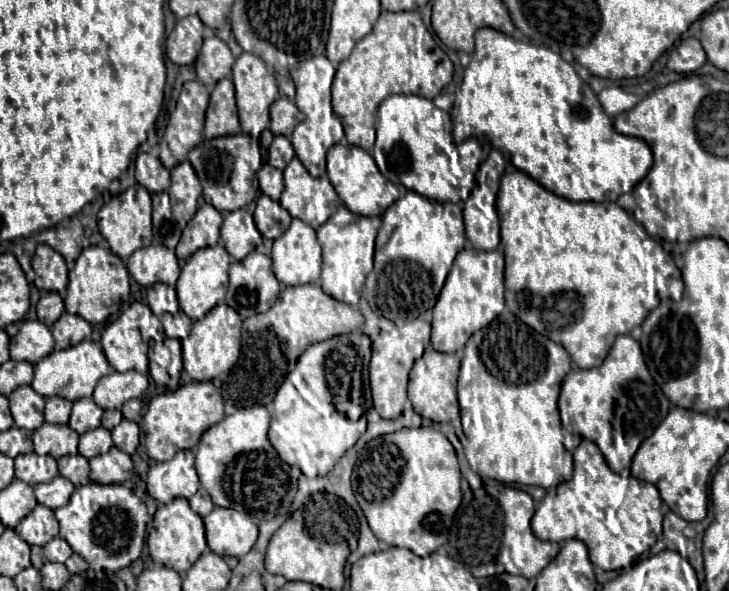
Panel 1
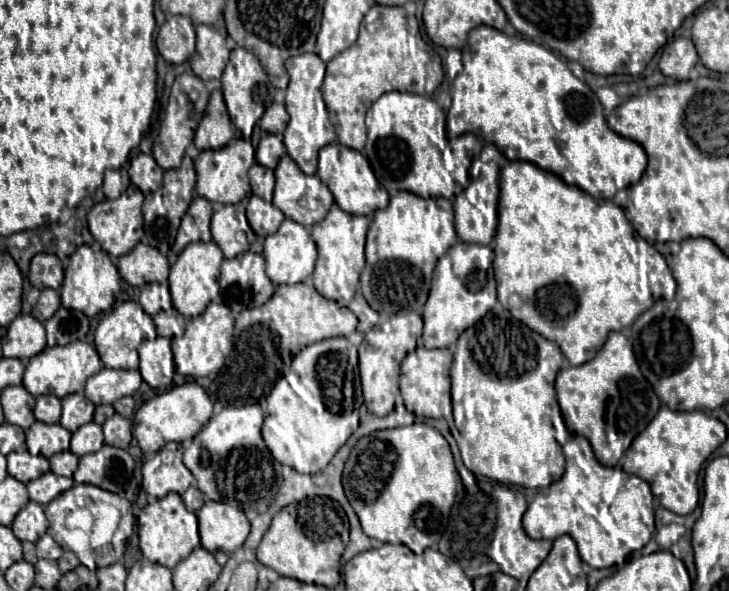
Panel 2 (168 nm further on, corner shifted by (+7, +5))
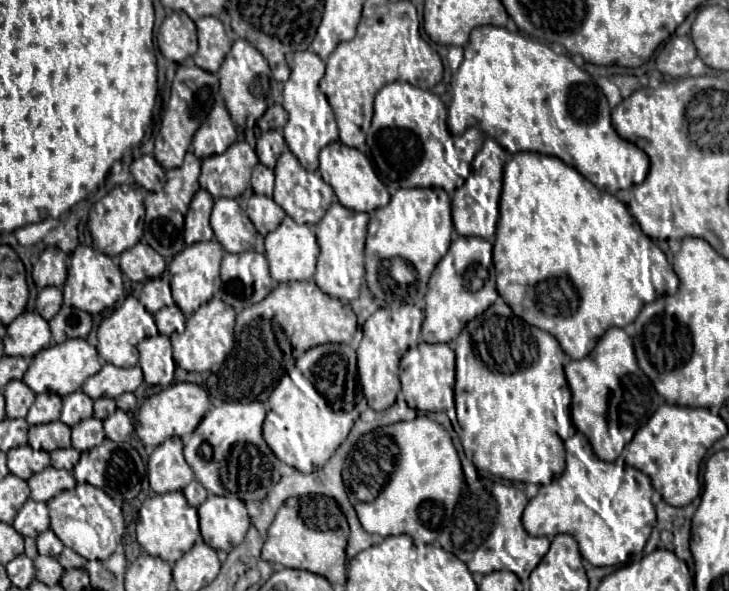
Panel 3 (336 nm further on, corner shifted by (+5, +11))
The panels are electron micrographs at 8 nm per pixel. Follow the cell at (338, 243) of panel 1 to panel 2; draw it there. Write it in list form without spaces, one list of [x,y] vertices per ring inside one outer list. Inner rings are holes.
[[[333,204],[329,214],[311,228],[311,236],[319,250],[319,258],[313,272],[313,284],[319,294],[323,294],[329,300],[335,300],[341,306],[347,306],[353,300],[355,290],[359,286],[359,274],[365,266],[363,250],[369,222],[369,216],[353,216],[343,212],[337,204]]]

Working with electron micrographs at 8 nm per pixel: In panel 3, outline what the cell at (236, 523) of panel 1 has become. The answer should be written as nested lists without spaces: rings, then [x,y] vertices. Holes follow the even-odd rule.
[[[209,494],[207,500],[197,508],[199,526],[205,544],[215,550],[229,552],[243,542],[249,530],[249,516],[245,504],[237,496],[215,496]]]

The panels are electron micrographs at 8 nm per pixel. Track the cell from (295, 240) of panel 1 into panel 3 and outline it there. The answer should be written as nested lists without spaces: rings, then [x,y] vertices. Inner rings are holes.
[[[289,216],[279,224],[277,230],[265,236],[265,256],[269,262],[271,276],[277,282],[291,282],[291,280],[309,280],[315,274],[315,262],[319,256],[319,246],[315,240],[315,232],[307,224],[297,224]]]

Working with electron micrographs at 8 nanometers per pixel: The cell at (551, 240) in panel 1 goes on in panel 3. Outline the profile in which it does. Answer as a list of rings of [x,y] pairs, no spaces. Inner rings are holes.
[[[519,152],[505,164],[493,264],[501,296],[505,296],[511,284],[523,286],[525,294],[521,302],[507,298],[513,312],[527,324],[555,336],[573,360],[587,356],[607,328],[625,328],[645,304],[658,296],[675,294],[679,287],[679,279],[670,269],[666,255],[635,224],[623,202],[613,194],[601,192],[563,160],[537,152]]]

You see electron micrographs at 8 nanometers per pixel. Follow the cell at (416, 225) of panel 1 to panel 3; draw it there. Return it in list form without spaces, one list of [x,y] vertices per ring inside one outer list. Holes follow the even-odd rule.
[[[399,188],[391,202],[385,208],[375,210],[373,218],[369,220],[369,234],[365,244],[365,278],[367,286],[373,292],[373,296],[385,300],[389,306],[397,304],[417,304],[425,298],[427,282],[431,278],[431,272],[435,270],[435,264],[447,254],[447,248],[451,244],[451,200],[445,190],[441,188]]]

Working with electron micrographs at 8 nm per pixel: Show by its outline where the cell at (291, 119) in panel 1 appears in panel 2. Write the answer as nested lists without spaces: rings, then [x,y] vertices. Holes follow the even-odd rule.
[[[273,102],[269,106],[269,110],[265,110],[265,114],[259,122],[261,130],[271,132],[271,134],[283,134],[287,124],[289,124],[289,114],[285,110],[285,104],[279,104],[279,102]]]

